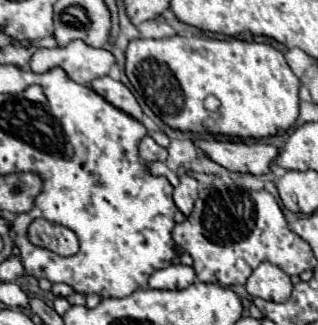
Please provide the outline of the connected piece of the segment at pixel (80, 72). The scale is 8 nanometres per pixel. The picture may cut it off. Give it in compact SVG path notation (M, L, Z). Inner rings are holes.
M82 40L70 42L64 48L40 48L30 58L32 72L46 72L54 66L66 70L66 74L78 84L90 84L96 78L102 78L116 64L112 52L104 48L92 48Z

